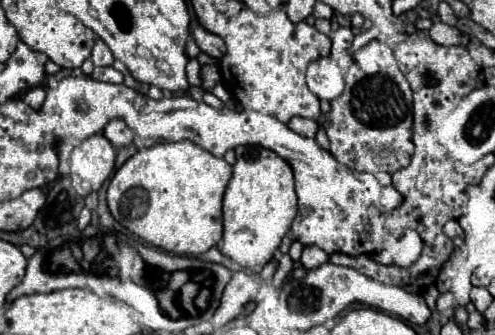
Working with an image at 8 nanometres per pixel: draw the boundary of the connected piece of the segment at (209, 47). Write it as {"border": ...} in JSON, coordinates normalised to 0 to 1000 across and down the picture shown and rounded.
{"border":[[[400,78],[400,84],[388,96],[388,107],[392,107],[396,131],[404,137],[404,149],[416,155],[416,161],[424,161],[424,167],[432,167],[432,173],[448,173],[448,161],[457,155],[457,143],[453,143],[453,131],[448,131],[448,113],[436,107],[436,101],[428,101],[428,96],[420,96],[420,90],[408,84],[408,78]]]}

